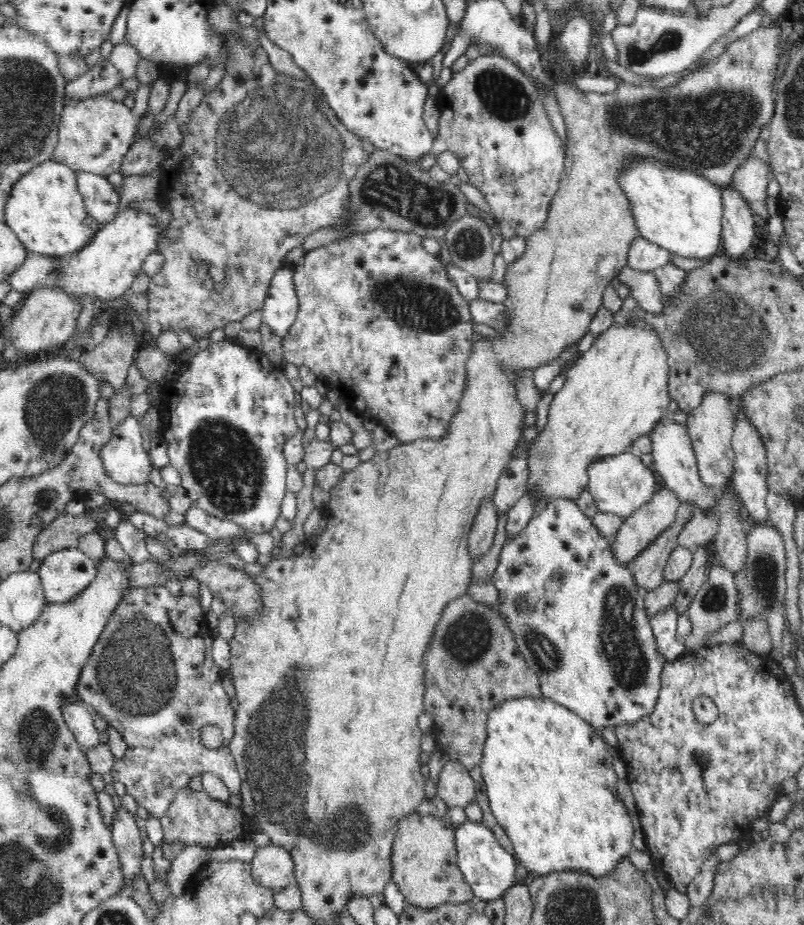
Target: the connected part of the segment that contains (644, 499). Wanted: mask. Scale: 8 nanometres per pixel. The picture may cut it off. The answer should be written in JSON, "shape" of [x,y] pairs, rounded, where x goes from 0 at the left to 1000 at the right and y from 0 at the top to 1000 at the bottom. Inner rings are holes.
{"shape":[[[780,488],[755,494],[733,506],[731,534],[739,541],[744,555],[759,556],[777,564],[817,536],[823,522],[813,506],[803,504],[796,494]]]}

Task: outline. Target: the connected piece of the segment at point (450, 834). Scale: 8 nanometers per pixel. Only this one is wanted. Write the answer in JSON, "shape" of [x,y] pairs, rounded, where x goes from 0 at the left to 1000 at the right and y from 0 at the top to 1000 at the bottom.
{"shape":[[[522,879],[512,880],[505,882],[502,886],[498,889],[498,894],[495,895],[495,901],[489,912],[489,923],[488,929],[490,929],[490,949],[489,951],[498,957],[498,962],[502,965],[505,970],[504,975],[510,975],[520,978],[527,978],[527,981],[539,981],[550,974],[585,974],[590,973],[585,964],[585,959],[576,952],[572,939],[568,935],[568,917],[567,917],[567,897],[556,884],[545,884],[540,880],[527,880],[524,882]]]}

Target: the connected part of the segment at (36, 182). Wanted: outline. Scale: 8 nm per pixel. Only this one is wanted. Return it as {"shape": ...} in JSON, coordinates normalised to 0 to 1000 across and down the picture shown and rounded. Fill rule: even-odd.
{"shape":[[[60,172],[27,188],[6,221],[6,238],[31,264],[34,272],[50,278],[82,278],[107,269],[127,249],[122,235],[107,224],[93,185]]]}

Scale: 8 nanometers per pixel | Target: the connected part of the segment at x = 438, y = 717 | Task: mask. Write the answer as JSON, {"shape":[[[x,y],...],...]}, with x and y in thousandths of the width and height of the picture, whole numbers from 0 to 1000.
{"shape":[[[583,642],[570,645],[557,655],[545,672],[542,685],[530,712],[530,746],[527,750],[529,768],[537,772],[542,809],[558,822],[572,823],[586,831],[598,826],[604,798],[607,798],[609,770],[622,760],[642,755],[678,755],[672,732],[658,722],[642,686],[634,680],[632,670],[616,656],[595,650]]]}

